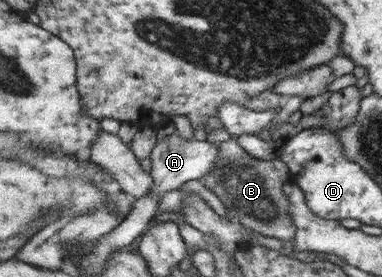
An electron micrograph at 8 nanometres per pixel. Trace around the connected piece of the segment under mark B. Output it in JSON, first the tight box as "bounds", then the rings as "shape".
{"bounds":[201,140,295,242],"shape":[[[228,140],[217,144],[220,148],[220,159],[213,162],[213,171],[201,178],[201,184],[213,192],[226,208],[234,212],[238,222],[253,232],[272,236],[282,242],[292,239],[295,224],[292,224],[287,211],[288,199],[280,191],[283,182],[289,180],[287,167],[277,156],[267,162],[252,158],[237,141]]]}

